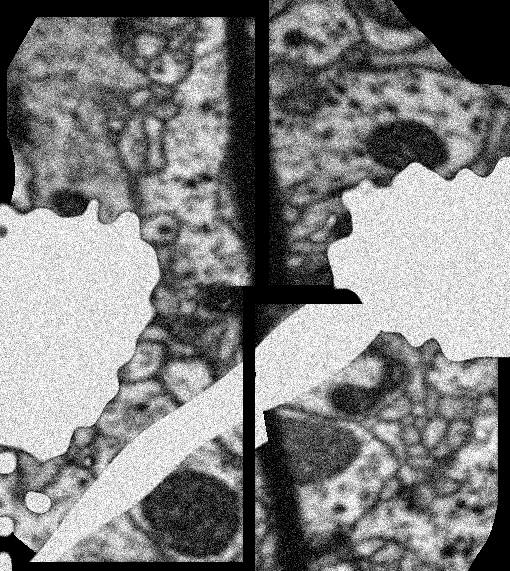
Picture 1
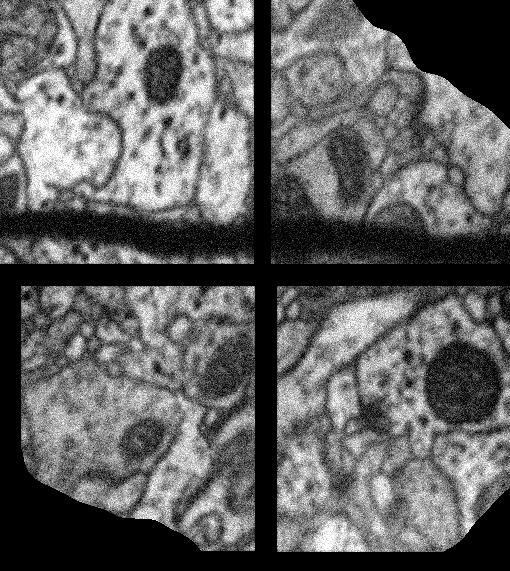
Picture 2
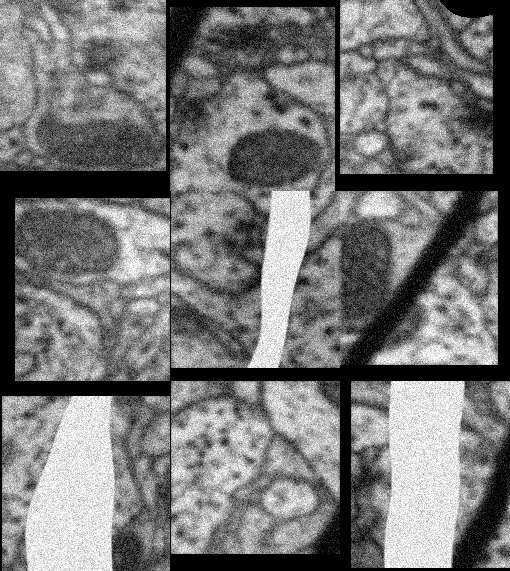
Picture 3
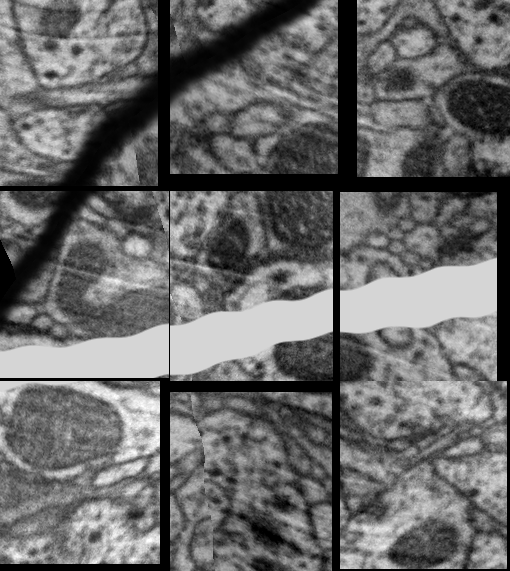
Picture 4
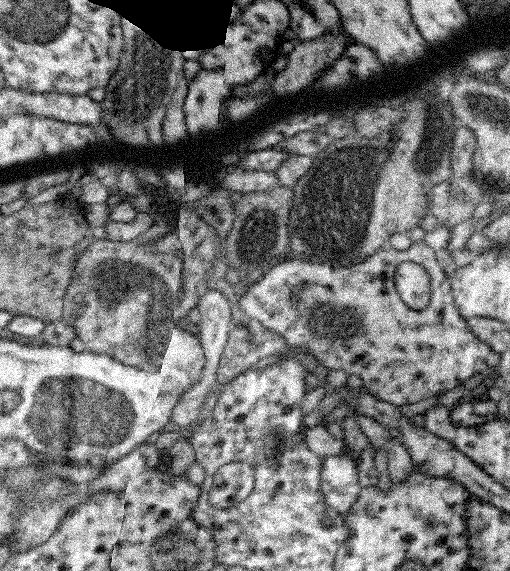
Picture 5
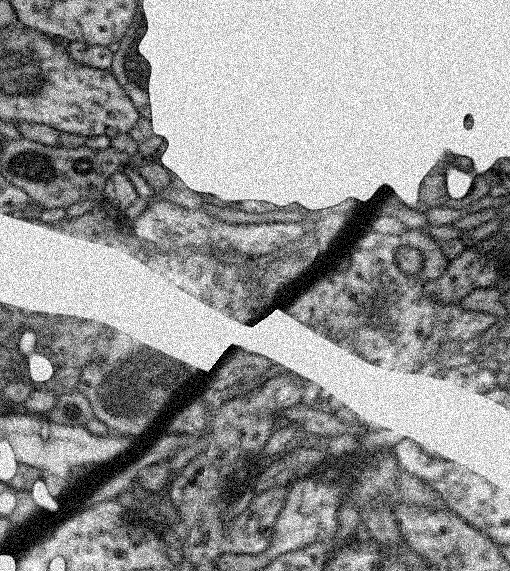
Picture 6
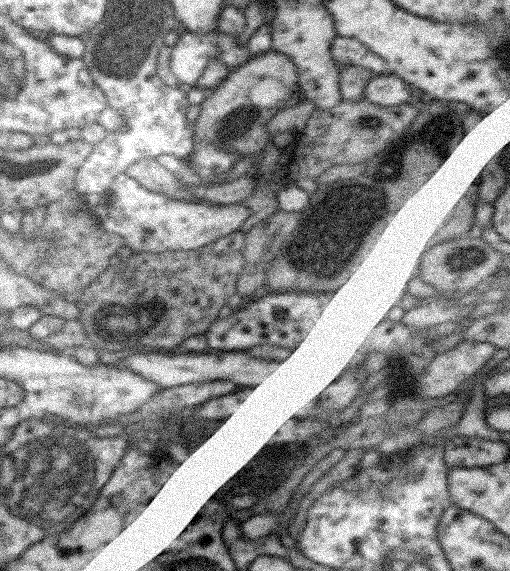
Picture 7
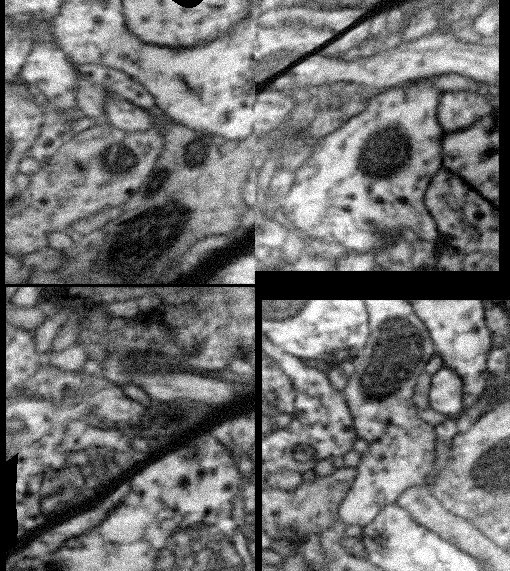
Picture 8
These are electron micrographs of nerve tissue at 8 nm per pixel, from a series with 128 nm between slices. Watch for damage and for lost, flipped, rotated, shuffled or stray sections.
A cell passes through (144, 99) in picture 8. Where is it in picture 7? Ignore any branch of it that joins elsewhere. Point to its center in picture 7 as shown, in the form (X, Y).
(347, 51)

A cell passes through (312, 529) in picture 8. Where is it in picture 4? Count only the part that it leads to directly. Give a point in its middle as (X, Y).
(27, 198)

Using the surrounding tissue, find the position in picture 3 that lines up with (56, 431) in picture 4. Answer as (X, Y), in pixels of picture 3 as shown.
(62, 244)

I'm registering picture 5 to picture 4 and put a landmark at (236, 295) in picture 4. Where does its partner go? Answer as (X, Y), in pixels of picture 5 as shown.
(259, 299)

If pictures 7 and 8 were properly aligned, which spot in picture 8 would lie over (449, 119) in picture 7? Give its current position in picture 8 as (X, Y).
(202, 155)

